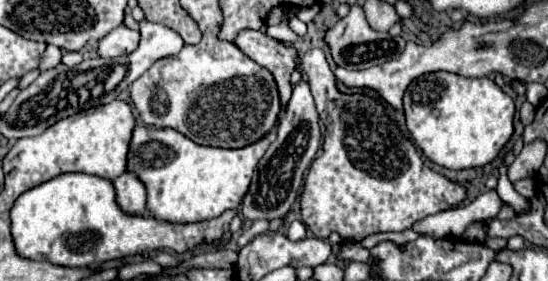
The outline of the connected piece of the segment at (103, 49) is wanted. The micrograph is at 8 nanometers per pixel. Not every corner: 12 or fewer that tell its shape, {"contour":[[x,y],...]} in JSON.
{"contour":[[119,25],[99,41],[99,57],[135,51],[139,31]]}

